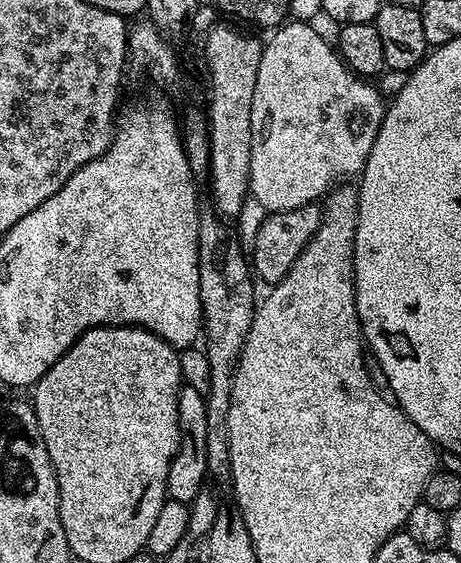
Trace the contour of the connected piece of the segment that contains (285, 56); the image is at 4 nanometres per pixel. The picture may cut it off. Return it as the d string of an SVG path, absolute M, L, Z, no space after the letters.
M295 21L285 22L283 25L275 28L272 35L264 43L264 52L262 53L262 62L258 64L258 81L254 85L254 105L250 108L250 181L248 189L251 198L257 199L259 204L265 207L268 213L273 211L285 211L286 209L298 209L307 203L314 203L323 200L328 194L333 184L340 185L351 177L359 176L366 165L366 157L370 157L370 149L374 149L374 137L378 137L378 129L382 125L384 117L384 108L386 106L385 96L381 88L376 87L375 82L367 78L354 74L340 58L335 46L328 43L315 31L312 23L298 23Z

